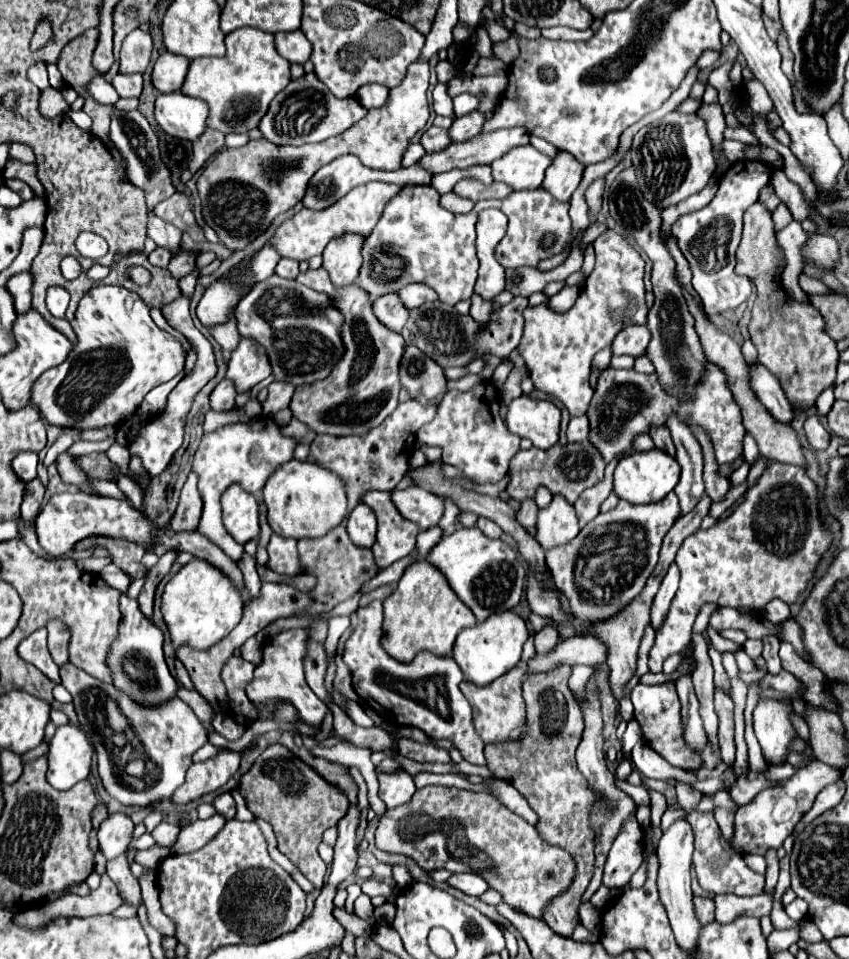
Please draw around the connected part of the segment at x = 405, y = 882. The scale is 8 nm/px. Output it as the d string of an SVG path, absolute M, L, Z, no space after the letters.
M392 866L392 874L396 885L400 888L406 888L413 883L406 866Z

